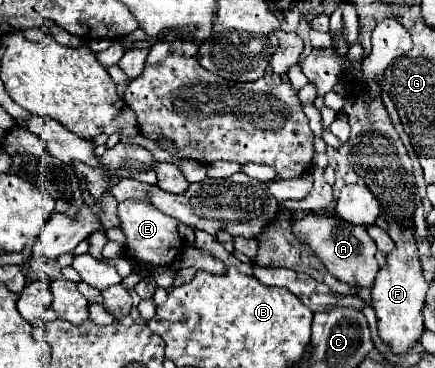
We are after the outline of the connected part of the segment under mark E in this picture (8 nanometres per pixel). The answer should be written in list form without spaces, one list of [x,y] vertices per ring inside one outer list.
[[[123,201],[119,203],[119,211],[117,211],[121,225],[123,225],[123,233],[127,237],[127,251],[135,257],[135,261],[139,265],[169,265],[177,253],[183,249],[183,241],[177,233],[179,221],[175,221],[173,217],[167,217],[165,213],[161,213],[159,209],[155,209],[151,203],[147,201]]]

